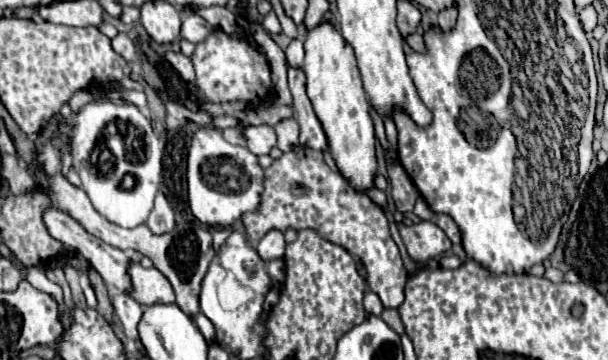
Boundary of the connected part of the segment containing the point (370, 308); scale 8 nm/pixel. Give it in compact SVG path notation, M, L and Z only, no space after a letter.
M368 289L366 295L364 295L364 309L366 309L370 315L380 315L380 313L384 311L378 295L376 295L374 291L370 291L370 289Z

